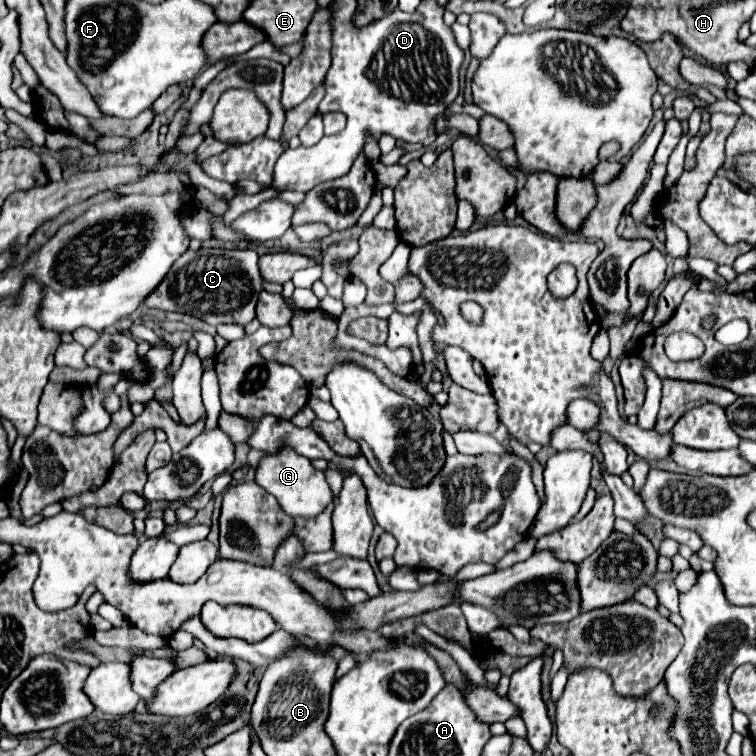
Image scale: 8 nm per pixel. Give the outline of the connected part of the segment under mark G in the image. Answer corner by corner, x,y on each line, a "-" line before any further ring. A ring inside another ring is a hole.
281,448
275,454
265,454
259,460
257,472
255,472
255,482
265,488
269,494
277,498
281,508
289,516
305,516
313,518
323,512
323,508
333,500
333,494
329,490
329,484
325,482
323,472
317,472
311,464
309,458
299,456
293,448

